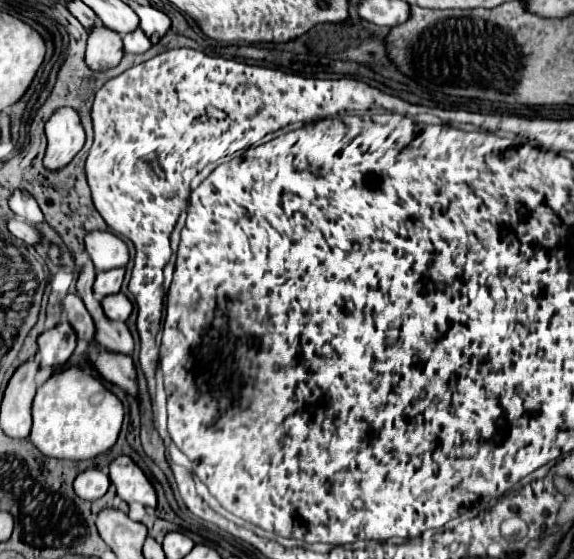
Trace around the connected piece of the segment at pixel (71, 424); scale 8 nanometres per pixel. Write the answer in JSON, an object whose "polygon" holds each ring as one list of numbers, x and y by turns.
{"polygon":[[68,367,54,373,44,385,38,387,32,417,34,425,30,441,44,451,44,455,80,461,92,459,116,443,124,419,124,407,122,401,96,377,84,373,80,367]]}

